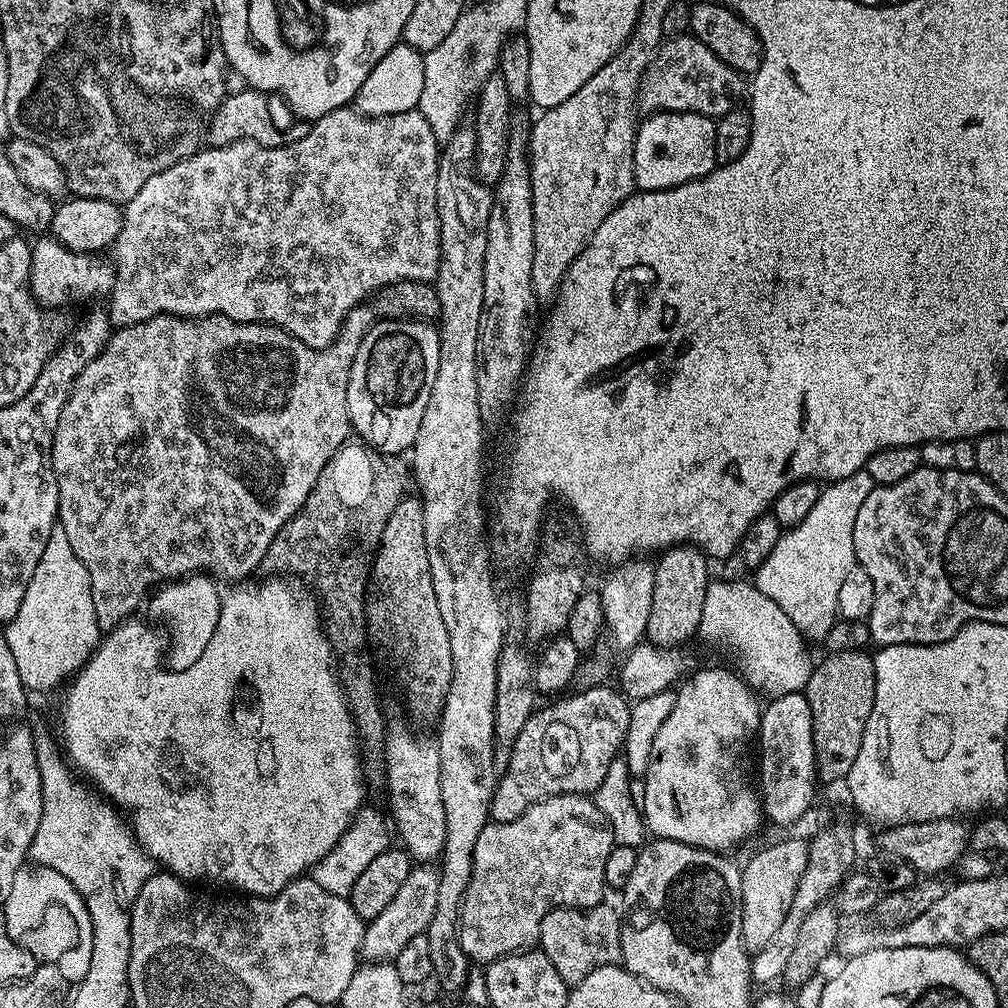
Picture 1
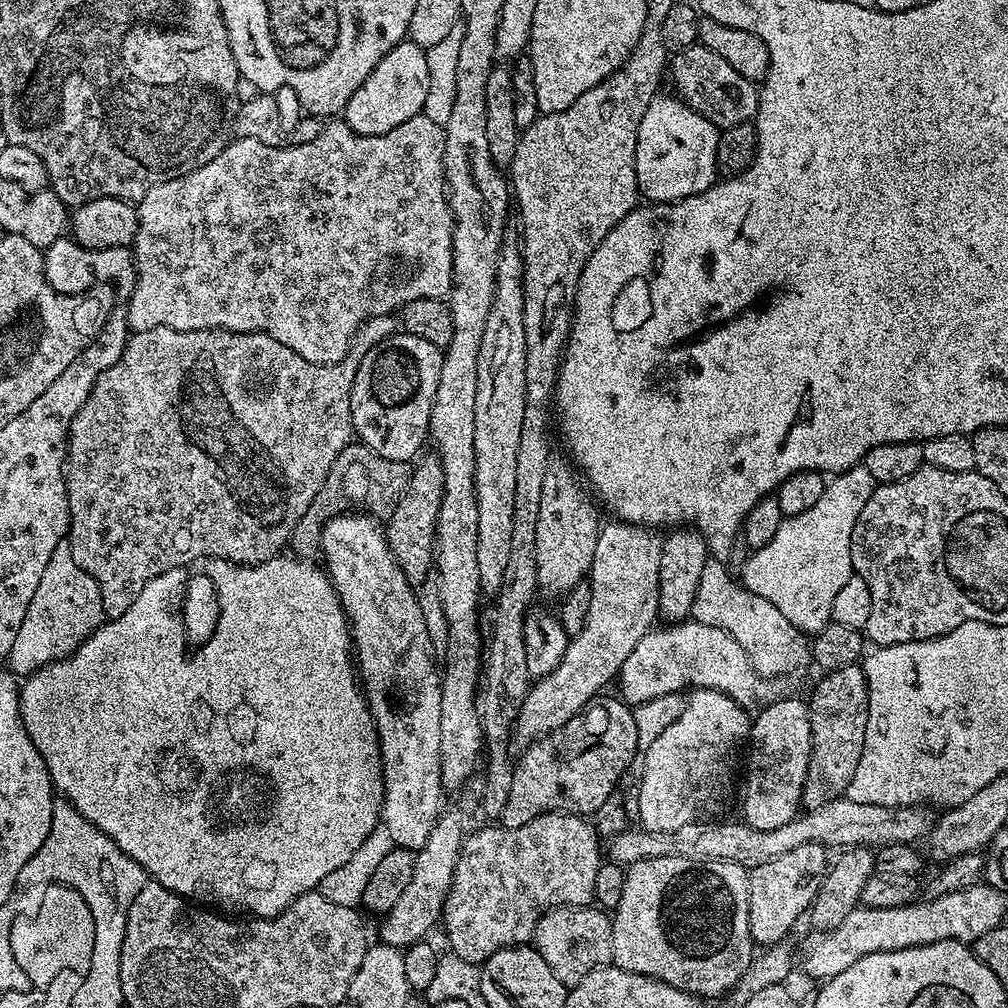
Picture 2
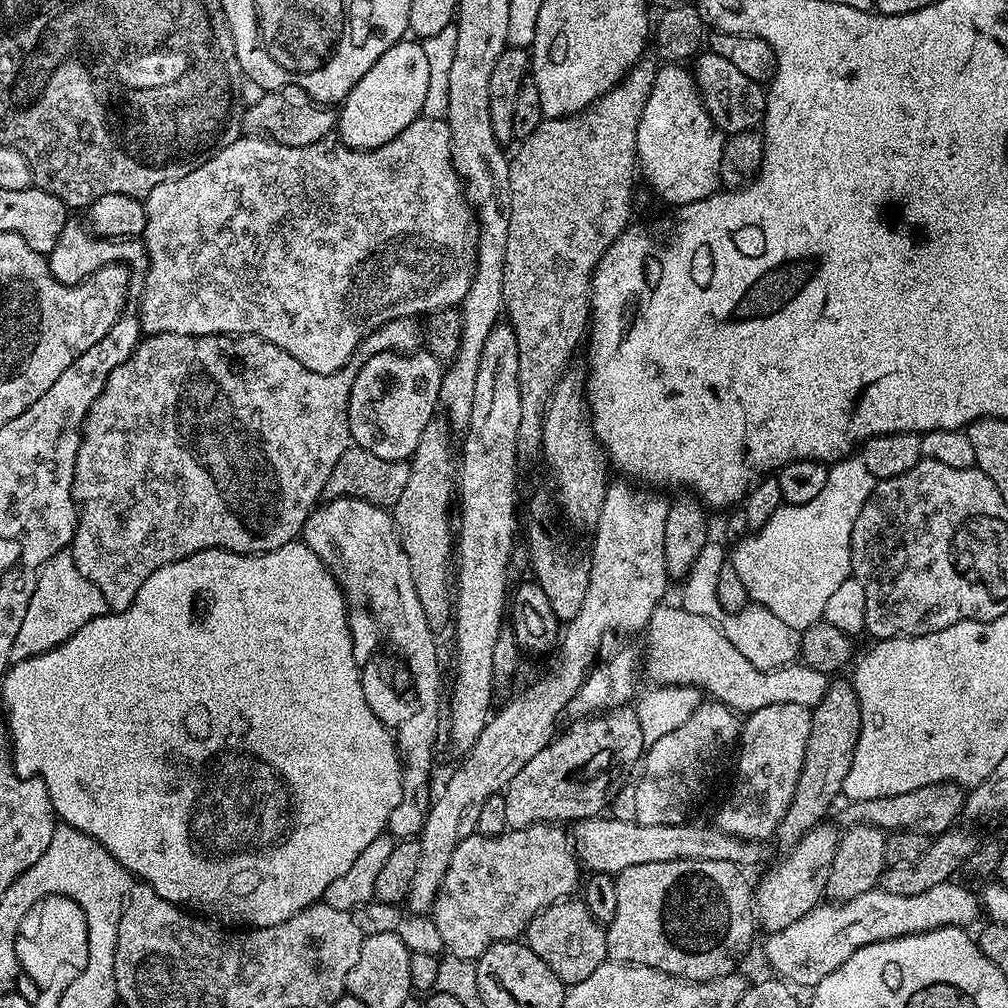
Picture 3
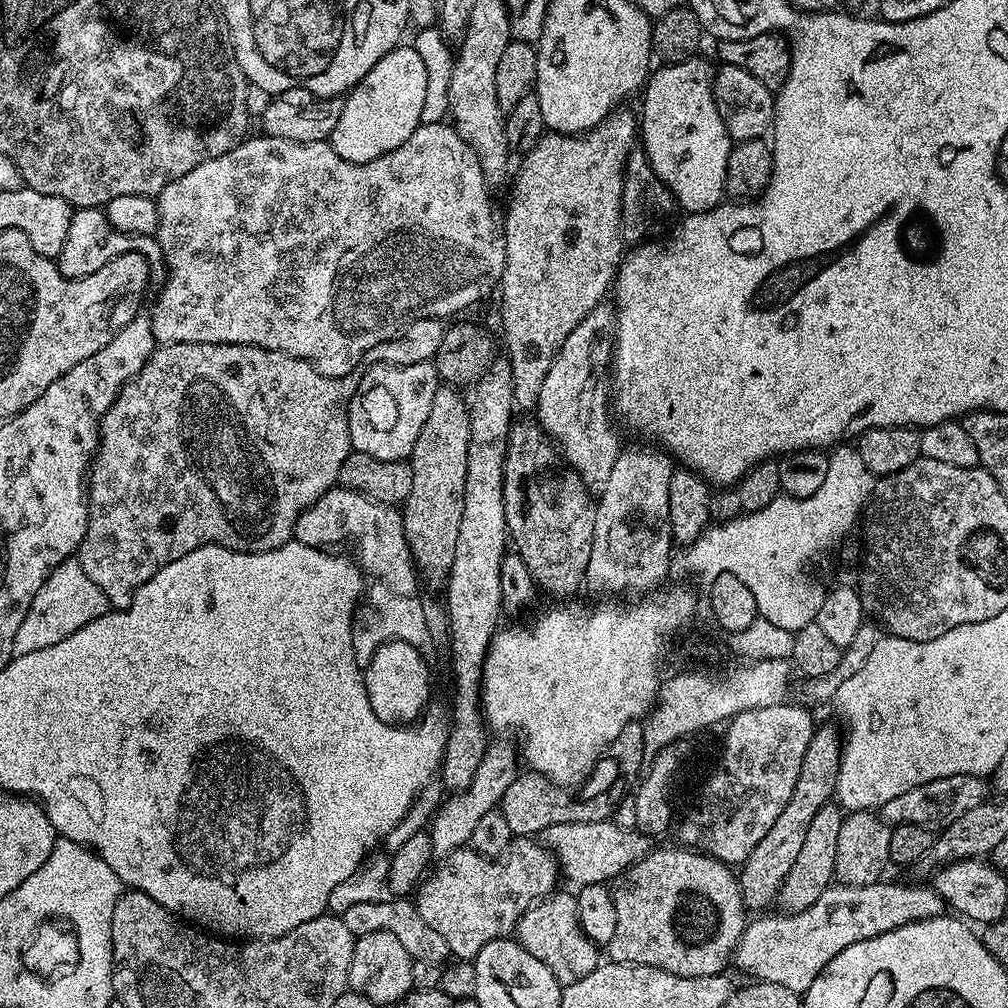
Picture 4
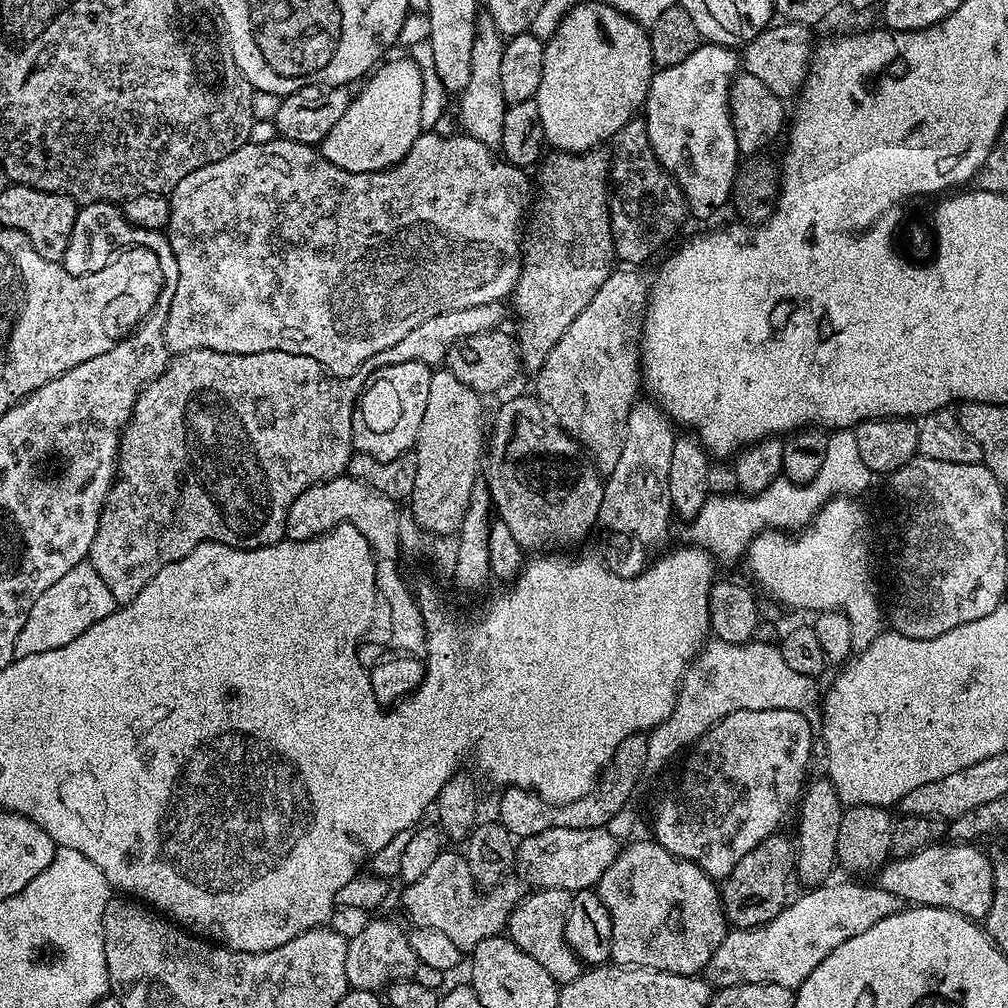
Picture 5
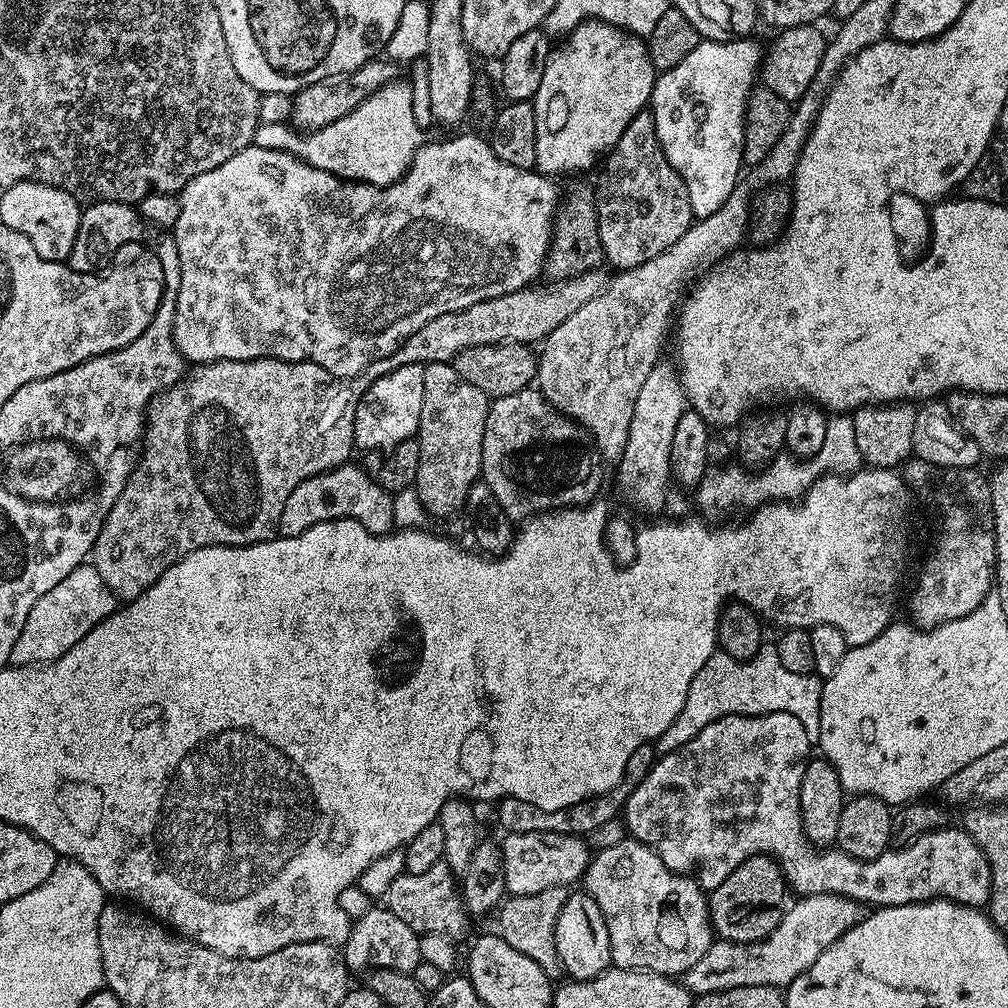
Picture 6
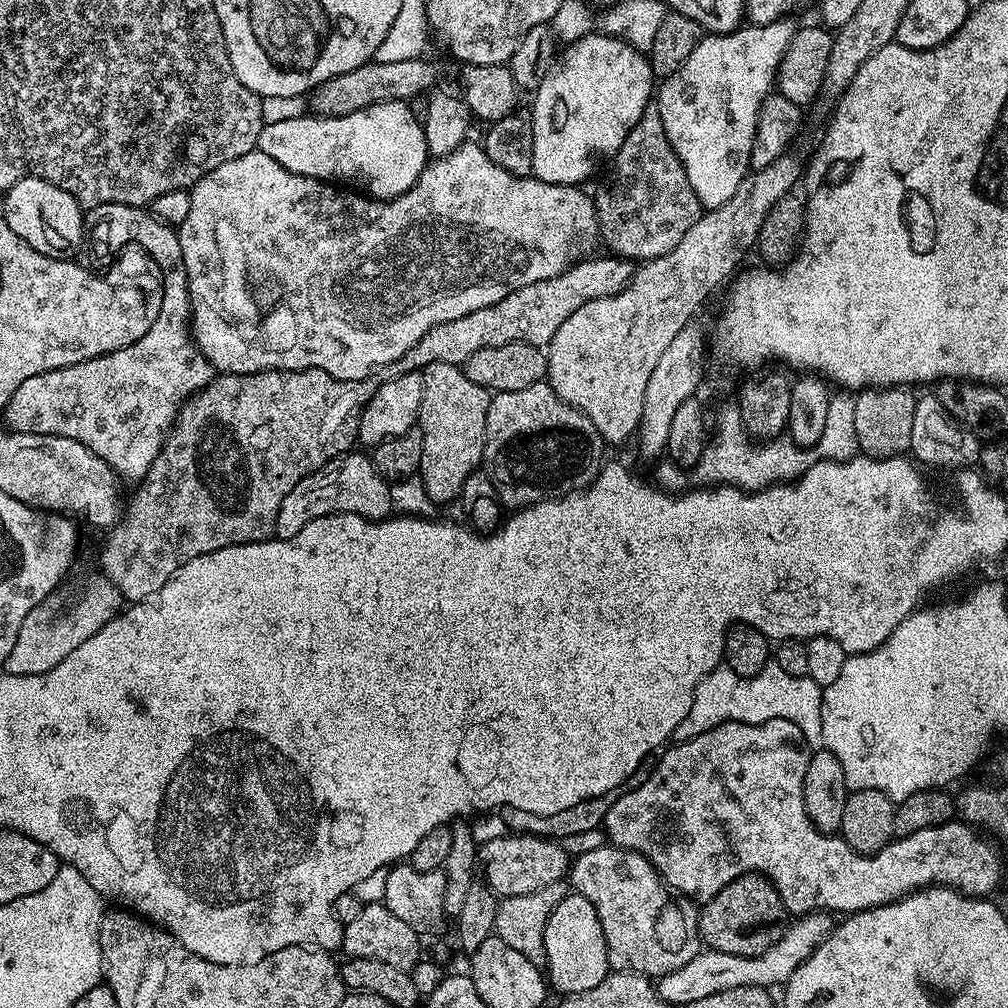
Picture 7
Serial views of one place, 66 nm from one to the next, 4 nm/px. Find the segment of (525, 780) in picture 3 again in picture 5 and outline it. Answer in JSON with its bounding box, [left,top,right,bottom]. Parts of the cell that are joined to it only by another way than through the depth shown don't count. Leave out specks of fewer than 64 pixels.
[498,734,648,838]

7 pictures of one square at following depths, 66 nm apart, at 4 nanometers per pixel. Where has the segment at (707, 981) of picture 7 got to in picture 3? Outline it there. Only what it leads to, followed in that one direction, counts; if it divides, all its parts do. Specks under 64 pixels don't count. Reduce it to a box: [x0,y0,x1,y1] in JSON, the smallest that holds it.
[764,882,981,990]

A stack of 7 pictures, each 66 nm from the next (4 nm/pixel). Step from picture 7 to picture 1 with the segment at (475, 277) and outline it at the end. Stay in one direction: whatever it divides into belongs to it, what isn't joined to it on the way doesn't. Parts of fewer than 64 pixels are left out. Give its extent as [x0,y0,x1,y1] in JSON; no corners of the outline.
[106,107,442,348]

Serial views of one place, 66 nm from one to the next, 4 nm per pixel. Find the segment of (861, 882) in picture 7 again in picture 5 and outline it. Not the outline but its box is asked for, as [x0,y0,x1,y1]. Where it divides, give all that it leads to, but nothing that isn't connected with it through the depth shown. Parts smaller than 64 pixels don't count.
[650,710,994,922]

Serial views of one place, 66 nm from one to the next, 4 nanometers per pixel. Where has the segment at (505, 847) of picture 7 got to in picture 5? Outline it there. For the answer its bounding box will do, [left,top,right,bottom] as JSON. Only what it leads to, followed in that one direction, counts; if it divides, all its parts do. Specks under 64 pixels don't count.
[515,828,621,892]

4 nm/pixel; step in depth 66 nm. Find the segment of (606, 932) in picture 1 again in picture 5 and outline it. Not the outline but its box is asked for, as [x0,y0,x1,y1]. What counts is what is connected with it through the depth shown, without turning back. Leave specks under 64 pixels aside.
[506,888,582,986]

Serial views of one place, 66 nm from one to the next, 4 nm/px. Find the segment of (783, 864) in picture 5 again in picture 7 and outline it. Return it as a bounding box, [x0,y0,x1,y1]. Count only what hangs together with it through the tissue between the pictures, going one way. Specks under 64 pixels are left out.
[699,874,790,956]

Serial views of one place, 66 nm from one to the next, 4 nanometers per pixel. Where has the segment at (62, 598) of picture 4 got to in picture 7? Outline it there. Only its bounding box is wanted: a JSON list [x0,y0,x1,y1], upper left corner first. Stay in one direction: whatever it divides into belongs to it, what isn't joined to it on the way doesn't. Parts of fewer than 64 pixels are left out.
[3,578,122,674]

